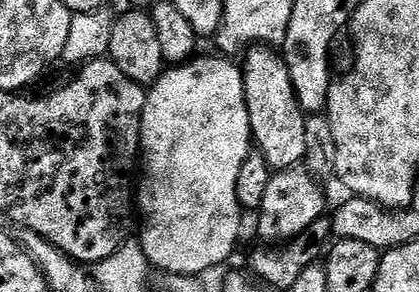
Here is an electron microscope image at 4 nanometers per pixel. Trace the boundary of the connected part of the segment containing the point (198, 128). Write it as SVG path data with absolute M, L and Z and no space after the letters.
M202 55L196 56L194 59L183 62L182 65L173 65L164 68L159 78L155 83L147 89L147 102L145 103L145 111L143 112L143 119L141 121L141 143L139 144L141 150L141 177L143 173L143 182L138 182L137 185L137 213L141 218L141 229L143 225L143 237L141 236L141 244L145 255L150 259L152 266L156 270L164 269L167 273L179 273L175 275L195 275L191 273L207 273L210 269L215 269L218 265L223 265L231 256L235 253L235 244L239 241L239 232L243 229L243 217L245 217L244 210L239 207L239 200L237 199L237 175L241 175L241 163L245 163L245 159L253 151L253 138L251 135L251 124L249 123L249 111L247 110L247 104L245 103L245 87L243 86L243 71L238 64L235 65L234 60L228 59L223 55L214 55L215 57L202 57Z

